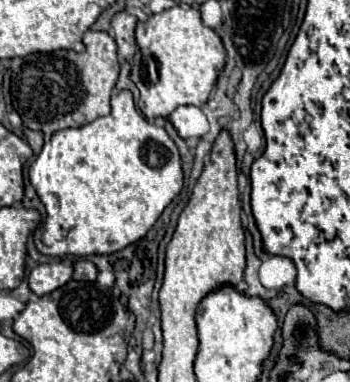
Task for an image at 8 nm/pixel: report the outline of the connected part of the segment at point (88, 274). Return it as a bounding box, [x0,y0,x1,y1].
[73,260,97,282]

